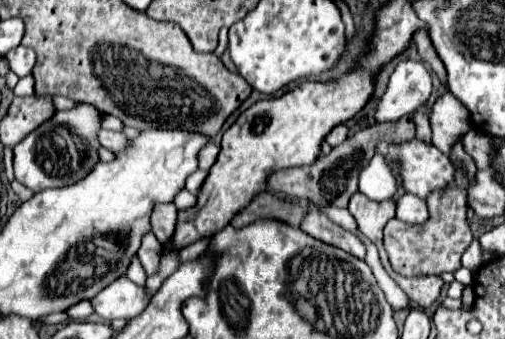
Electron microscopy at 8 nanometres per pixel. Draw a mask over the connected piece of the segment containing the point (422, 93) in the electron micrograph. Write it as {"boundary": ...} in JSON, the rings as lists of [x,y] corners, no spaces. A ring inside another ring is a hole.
{"boundary":[[[401,61],[387,85],[385,95],[379,99],[375,123],[391,123],[417,111],[431,95],[431,75],[421,61]]]}

